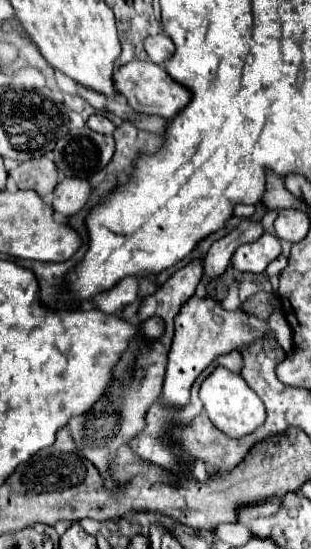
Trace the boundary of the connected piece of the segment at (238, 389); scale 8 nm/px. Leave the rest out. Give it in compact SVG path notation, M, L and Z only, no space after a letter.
M217 366L213 370L213 374L205 378L205 382L201 384L201 390L199 390L199 398L205 406L205 412L209 414L211 422L231 438L247 436L255 428L259 428L261 422L265 422L265 406L259 400L259 396L247 386L247 382L239 374L223 368L223 366Z

